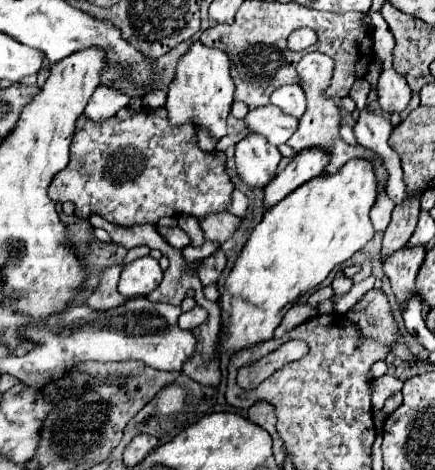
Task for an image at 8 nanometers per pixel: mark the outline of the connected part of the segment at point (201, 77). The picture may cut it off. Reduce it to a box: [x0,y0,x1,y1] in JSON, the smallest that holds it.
[168,41,234,139]

